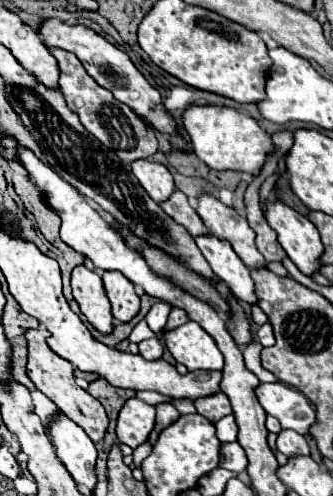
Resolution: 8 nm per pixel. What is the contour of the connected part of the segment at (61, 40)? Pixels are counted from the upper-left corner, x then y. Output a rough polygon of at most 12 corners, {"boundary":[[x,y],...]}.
{"boundary":[[46,19],[48,47],[74,53],[98,85],[184,149],[160,93],[130,57],[84,25]]}

